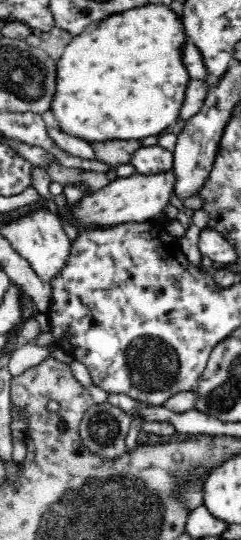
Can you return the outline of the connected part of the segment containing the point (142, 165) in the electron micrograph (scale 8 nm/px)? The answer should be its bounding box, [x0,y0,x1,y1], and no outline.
[131,145,173,176]

